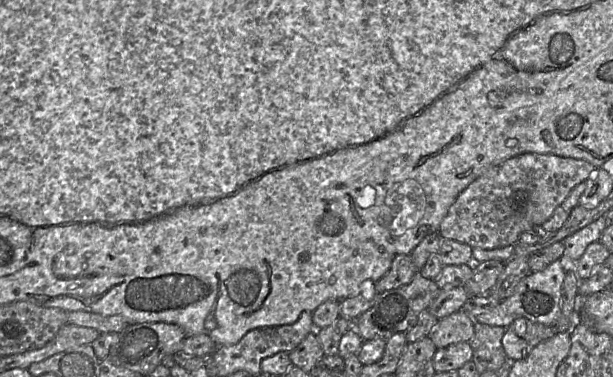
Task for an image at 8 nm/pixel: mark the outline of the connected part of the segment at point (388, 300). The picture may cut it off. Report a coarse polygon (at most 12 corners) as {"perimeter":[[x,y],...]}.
{"perimeter":[[418,270],[353,322],[364,341],[406,333],[439,292]]}

